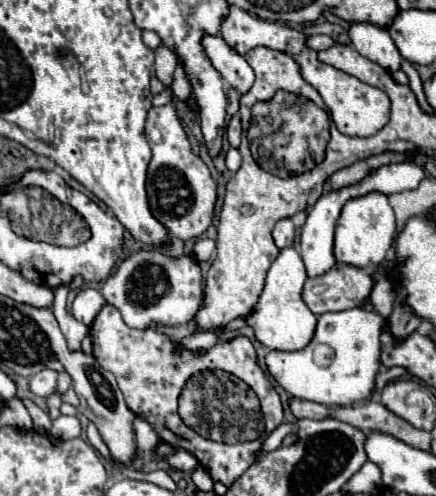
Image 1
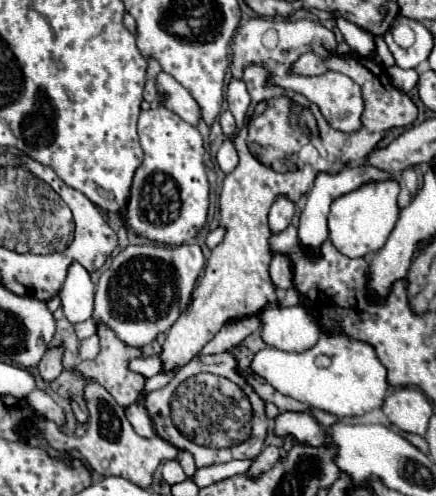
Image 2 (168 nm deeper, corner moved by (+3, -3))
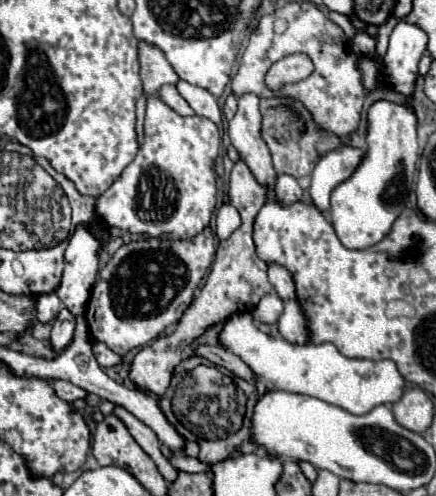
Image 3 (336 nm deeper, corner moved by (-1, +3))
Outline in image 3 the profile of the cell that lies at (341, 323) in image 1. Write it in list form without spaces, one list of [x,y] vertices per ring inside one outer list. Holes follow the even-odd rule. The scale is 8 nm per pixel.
[[[249,312],[233,314],[223,324],[219,344],[237,354],[251,368],[254,380],[271,387],[267,390],[315,396],[351,414],[367,414],[379,404],[393,404],[405,390],[405,380],[395,362],[345,358],[333,344],[291,344],[281,336],[267,336],[257,328]]]

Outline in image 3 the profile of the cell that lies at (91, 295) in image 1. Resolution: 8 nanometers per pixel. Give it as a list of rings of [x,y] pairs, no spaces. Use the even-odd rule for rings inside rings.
[[[79,224],[69,238],[69,246],[65,250],[65,270],[63,270],[63,278],[61,278],[61,284],[57,286],[55,294],[61,298],[61,302],[65,304],[65,308],[73,316],[83,314],[85,304],[91,296],[91,288],[93,288],[97,272],[99,272],[99,252],[101,252],[101,248],[103,248],[103,242],[85,224]]]

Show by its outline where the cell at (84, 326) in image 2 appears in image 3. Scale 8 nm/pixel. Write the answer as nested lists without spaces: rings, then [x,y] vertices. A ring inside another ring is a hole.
[[[63,308],[57,314],[53,322],[53,332],[51,332],[51,344],[55,352],[63,352],[67,348],[67,344],[73,338],[73,332],[75,332],[75,316],[67,308]]]

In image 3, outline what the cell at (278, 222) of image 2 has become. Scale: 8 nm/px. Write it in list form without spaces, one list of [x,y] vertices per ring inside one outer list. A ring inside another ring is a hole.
[[[281,174],[281,176],[277,178],[277,182],[275,182],[275,194],[277,194],[277,198],[279,198],[281,202],[293,204],[293,202],[299,202],[299,200],[301,200],[303,190],[301,190],[301,186],[297,184],[297,180],[295,180],[293,176]]]

